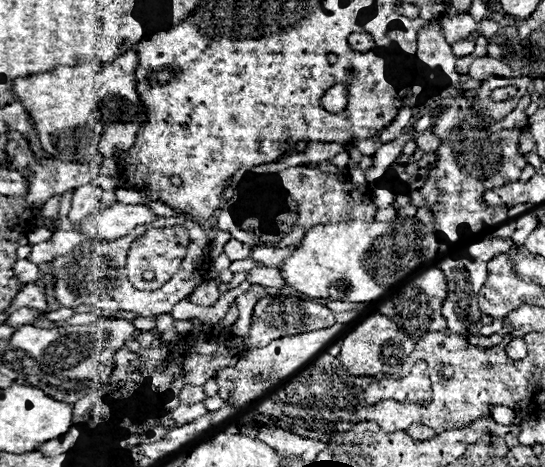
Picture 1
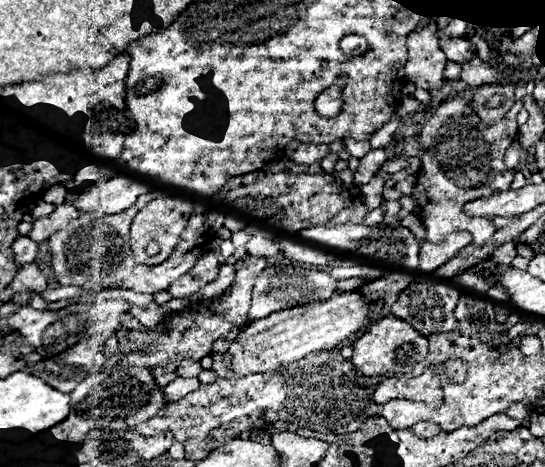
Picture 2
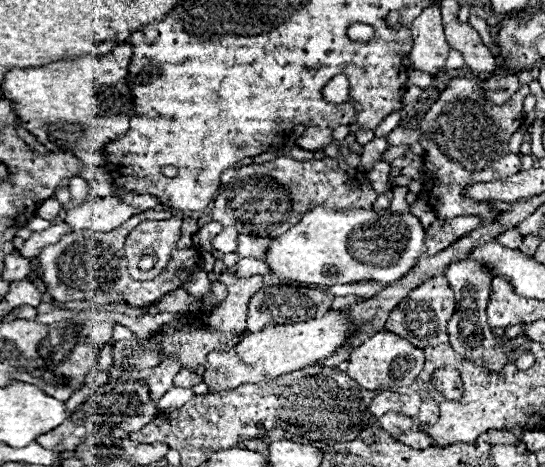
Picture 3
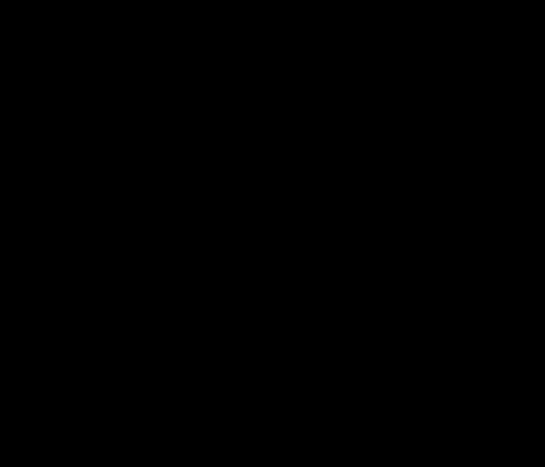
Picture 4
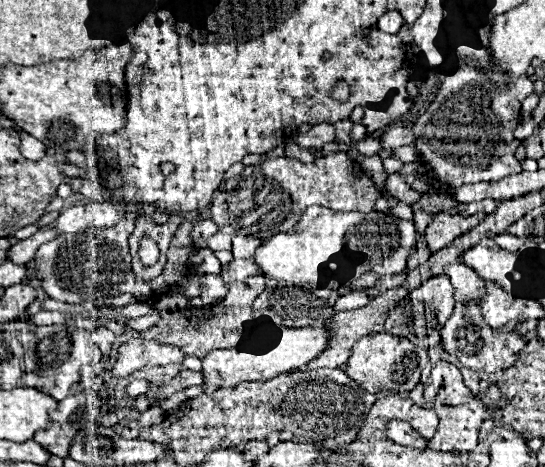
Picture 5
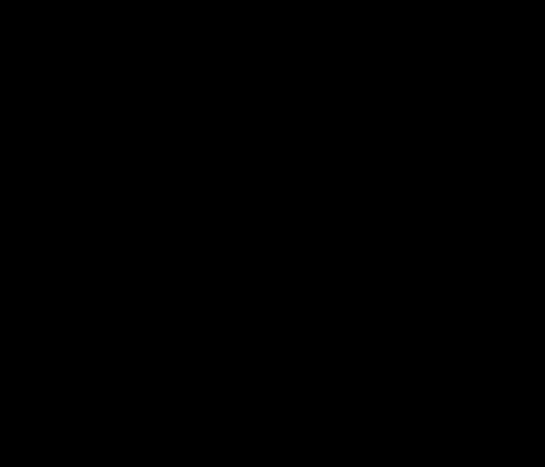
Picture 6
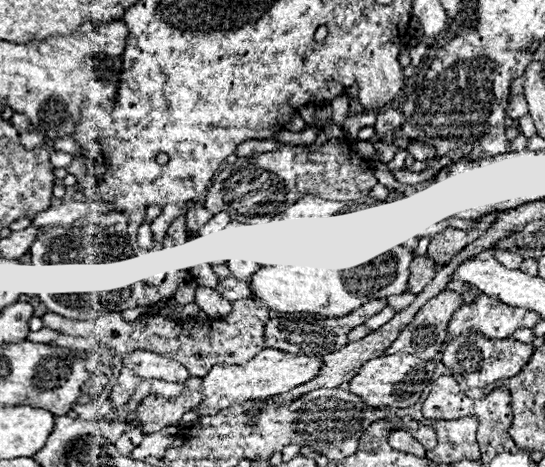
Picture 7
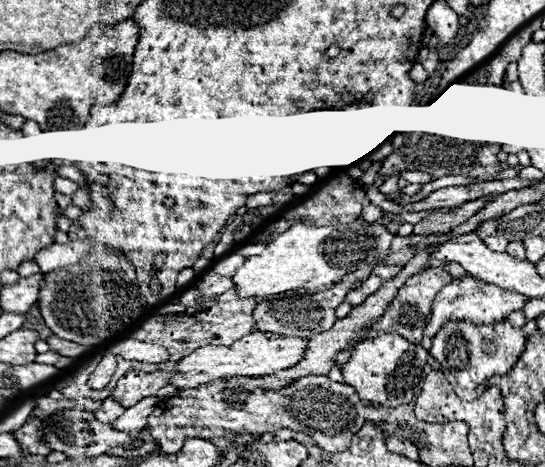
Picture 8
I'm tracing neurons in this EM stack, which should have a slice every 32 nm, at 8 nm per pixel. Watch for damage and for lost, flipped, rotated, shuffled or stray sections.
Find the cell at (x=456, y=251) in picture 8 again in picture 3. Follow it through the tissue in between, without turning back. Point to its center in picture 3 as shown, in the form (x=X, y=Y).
(x=528, y=278)

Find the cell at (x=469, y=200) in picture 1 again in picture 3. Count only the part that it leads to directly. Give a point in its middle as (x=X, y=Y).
(x=466, y=140)

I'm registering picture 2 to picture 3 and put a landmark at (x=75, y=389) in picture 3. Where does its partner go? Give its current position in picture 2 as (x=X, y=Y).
(x=78, y=381)

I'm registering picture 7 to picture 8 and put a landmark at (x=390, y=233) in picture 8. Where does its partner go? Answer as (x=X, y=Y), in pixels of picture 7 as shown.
(x=406, y=254)

